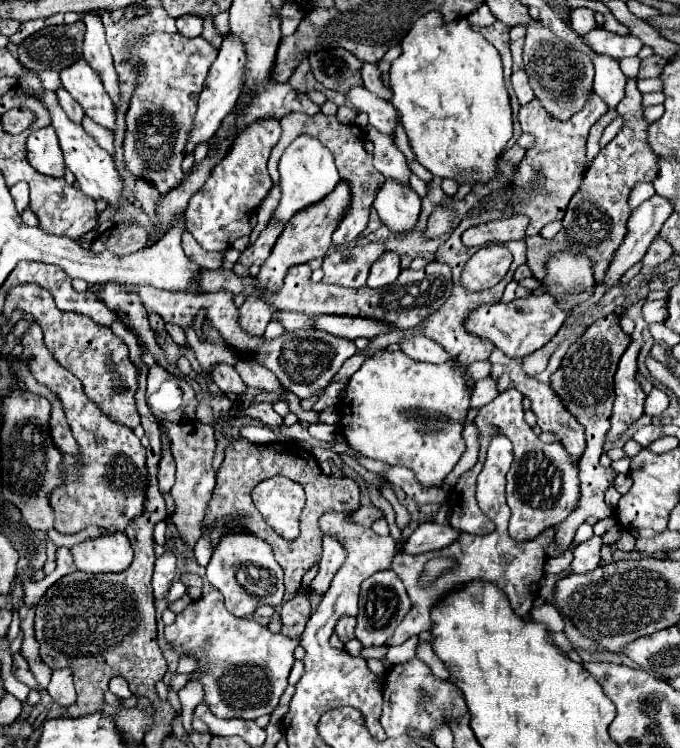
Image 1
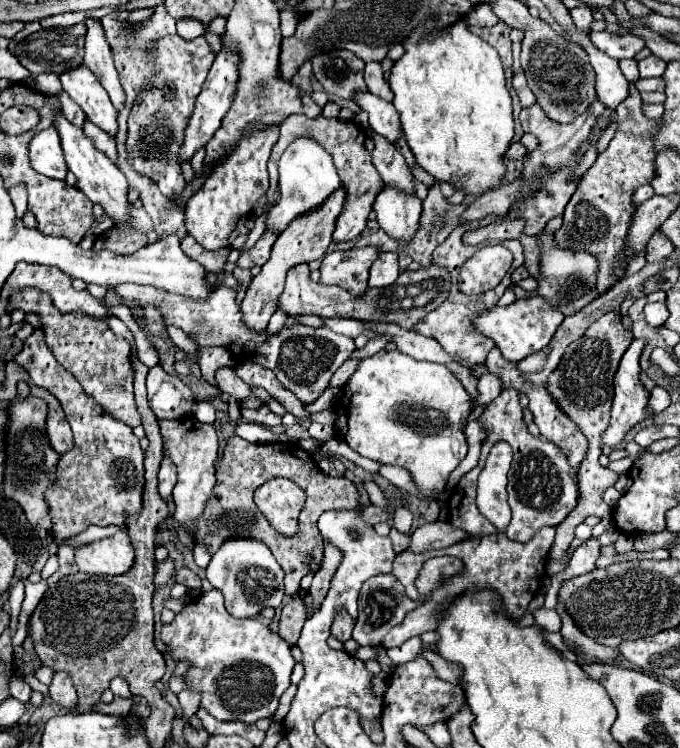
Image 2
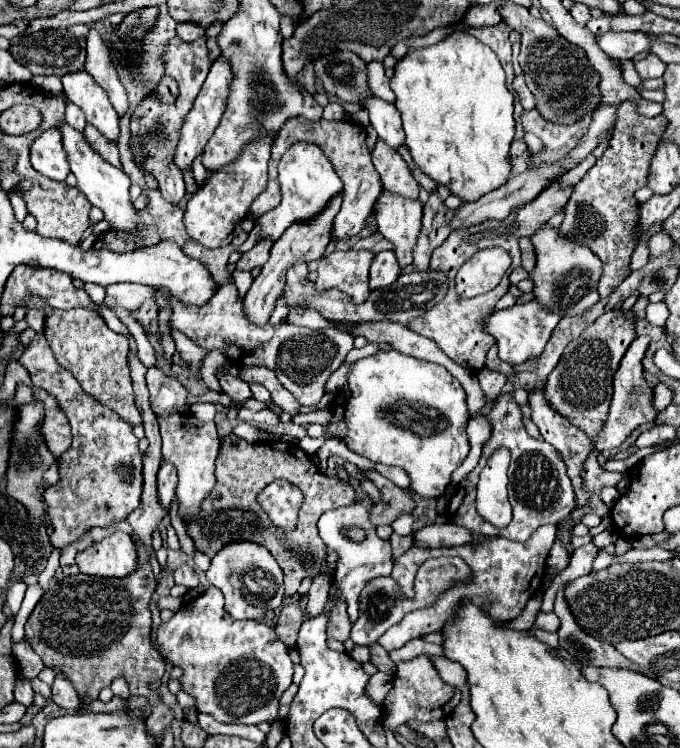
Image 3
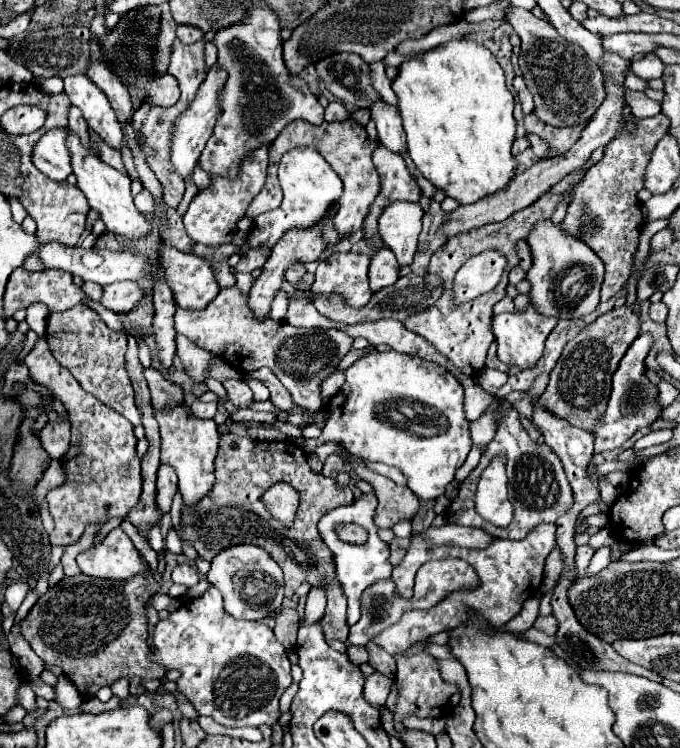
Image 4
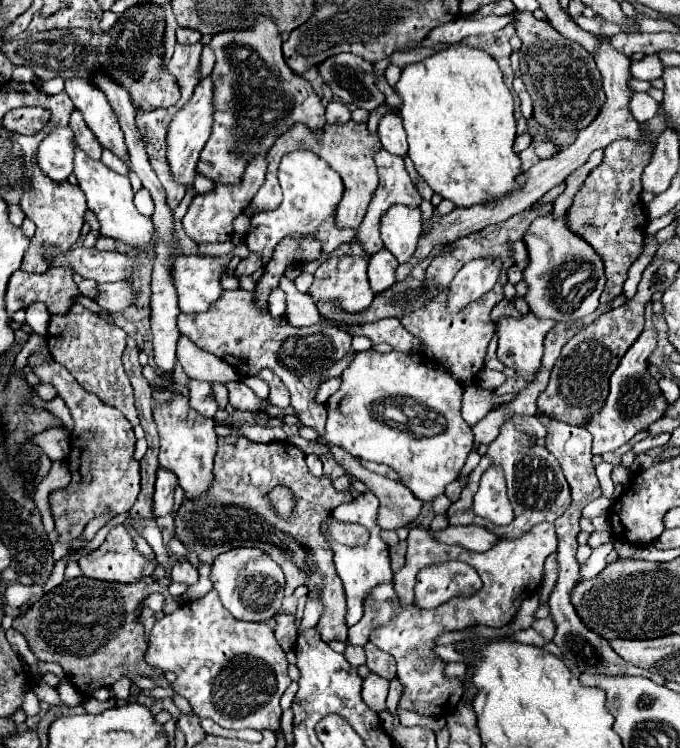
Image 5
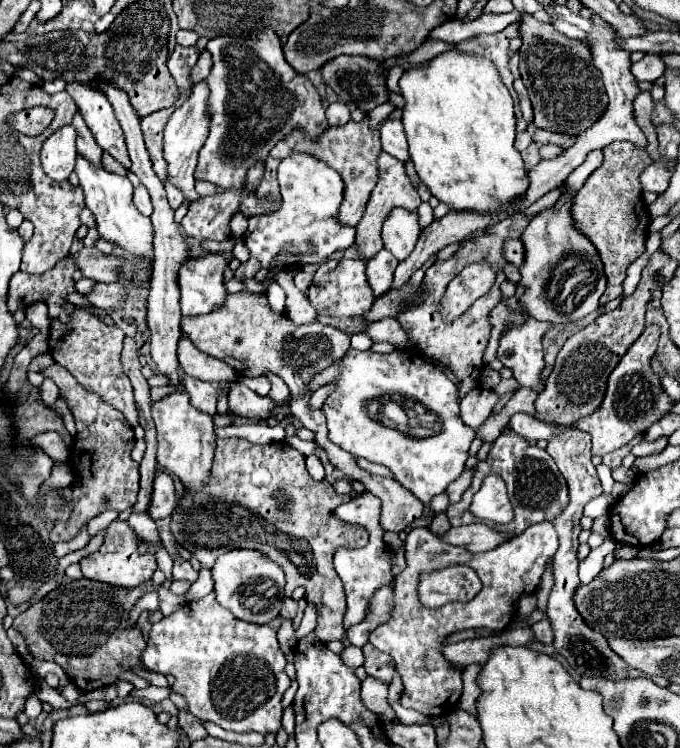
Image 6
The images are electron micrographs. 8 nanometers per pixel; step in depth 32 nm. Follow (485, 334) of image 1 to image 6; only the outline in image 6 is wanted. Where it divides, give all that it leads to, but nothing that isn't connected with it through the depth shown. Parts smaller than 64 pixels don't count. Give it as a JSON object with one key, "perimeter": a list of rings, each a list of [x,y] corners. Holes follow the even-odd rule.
{"perimeter":[[[528,316],[524,324],[508,324],[502,332],[498,360],[514,372],[520,386],[540,388],[540,372],[544,368],[542,336],[550,326]]]}

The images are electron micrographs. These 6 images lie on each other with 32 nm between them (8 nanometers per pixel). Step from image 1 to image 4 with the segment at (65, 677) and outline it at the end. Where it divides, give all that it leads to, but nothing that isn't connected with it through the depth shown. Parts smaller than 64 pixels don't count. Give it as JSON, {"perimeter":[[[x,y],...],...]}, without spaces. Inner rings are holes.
{"perimeter":[[[58,676],[58,682],[54,684],[54,694],[56,704],[60,704],[62,708],[80,708],[82,704],[82,696],[66,676]]]}

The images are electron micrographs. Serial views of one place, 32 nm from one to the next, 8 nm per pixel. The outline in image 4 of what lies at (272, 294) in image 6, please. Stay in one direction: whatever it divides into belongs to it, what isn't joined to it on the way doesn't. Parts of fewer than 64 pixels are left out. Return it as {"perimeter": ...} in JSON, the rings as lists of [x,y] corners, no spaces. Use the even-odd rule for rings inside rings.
{"perimeter":[[[278,292],[276,298],[274,298],[274,304],[272,304],[270,318],[272,318],[272,320],[284,320],[286,310],[288,310],[288,298],[286,298],[286,292]]]}

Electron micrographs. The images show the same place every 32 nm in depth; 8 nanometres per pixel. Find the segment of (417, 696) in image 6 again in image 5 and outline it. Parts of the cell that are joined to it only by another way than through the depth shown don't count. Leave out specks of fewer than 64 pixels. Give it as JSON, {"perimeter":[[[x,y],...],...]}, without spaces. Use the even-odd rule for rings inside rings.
{"perimeter":[[[542,522],[532,532],[518,540],[500,540],[486,552],[468,552],[460,546],[448,546],[438,544],[428,530],[412,528],[408,536],[408,552],[406,562],[400,570],[394,572],[394,588],[396,596],[400,596],[400,602],[404,604],[404,610],[400,616],[386,624],[384,628],[378,628],[372,632],[370,642],[374,642],[380,650],[392,654],[398,664],[398,680],[404,686],[400,708],[402,710],[414,710],[422,716],[440,716],[448,710],[456,708],[462,698],[462,686],[458,680],[446,680],[444,678],[444,662],[432,654],[434,638],[446,630],[460,630],[472,624],[484,624],[484,626],[506,626],[516,612],[520,610],[522,600],[532,592],[538,590],[542,582],[544,572],[544,560],[556,552],[556,532],[550,522]],[[444,560],[462,560],[468,562],[476,572],[480,572],[482,588],[472,594],[464,596],[460,600],[448,600],[438,608],[432,610],[420,610],[412,606],[414,602],[414,584],[416,584],[416,572],[432,562],[444,562]]]}

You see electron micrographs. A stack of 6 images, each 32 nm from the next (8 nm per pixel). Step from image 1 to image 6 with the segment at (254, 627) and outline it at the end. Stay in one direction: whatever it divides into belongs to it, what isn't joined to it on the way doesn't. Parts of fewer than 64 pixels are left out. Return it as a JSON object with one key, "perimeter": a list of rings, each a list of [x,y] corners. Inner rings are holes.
{"perimeter":[[[210,592],[208,596],[186,602],[180,610],[176,610],[170,616],[164,616],[160,622],[156,622],[150,630],[148,648],[142,654],[142,664],[160,674],[172,674],[176,676],[176,686],[172,686],[174,692],[182,694],[188,700],[188,710],[200,720],[210,720],[224,730],[234,732],[278,732],[280,718],[282,718],[282,694],[290,686],[290,678],[286,674],[286,658],[276,642],[276,636],[270,634],[268,624],[250,624],[242,622],[232,616],[226,608],[222,608],[216,600],[216,594]]]}

